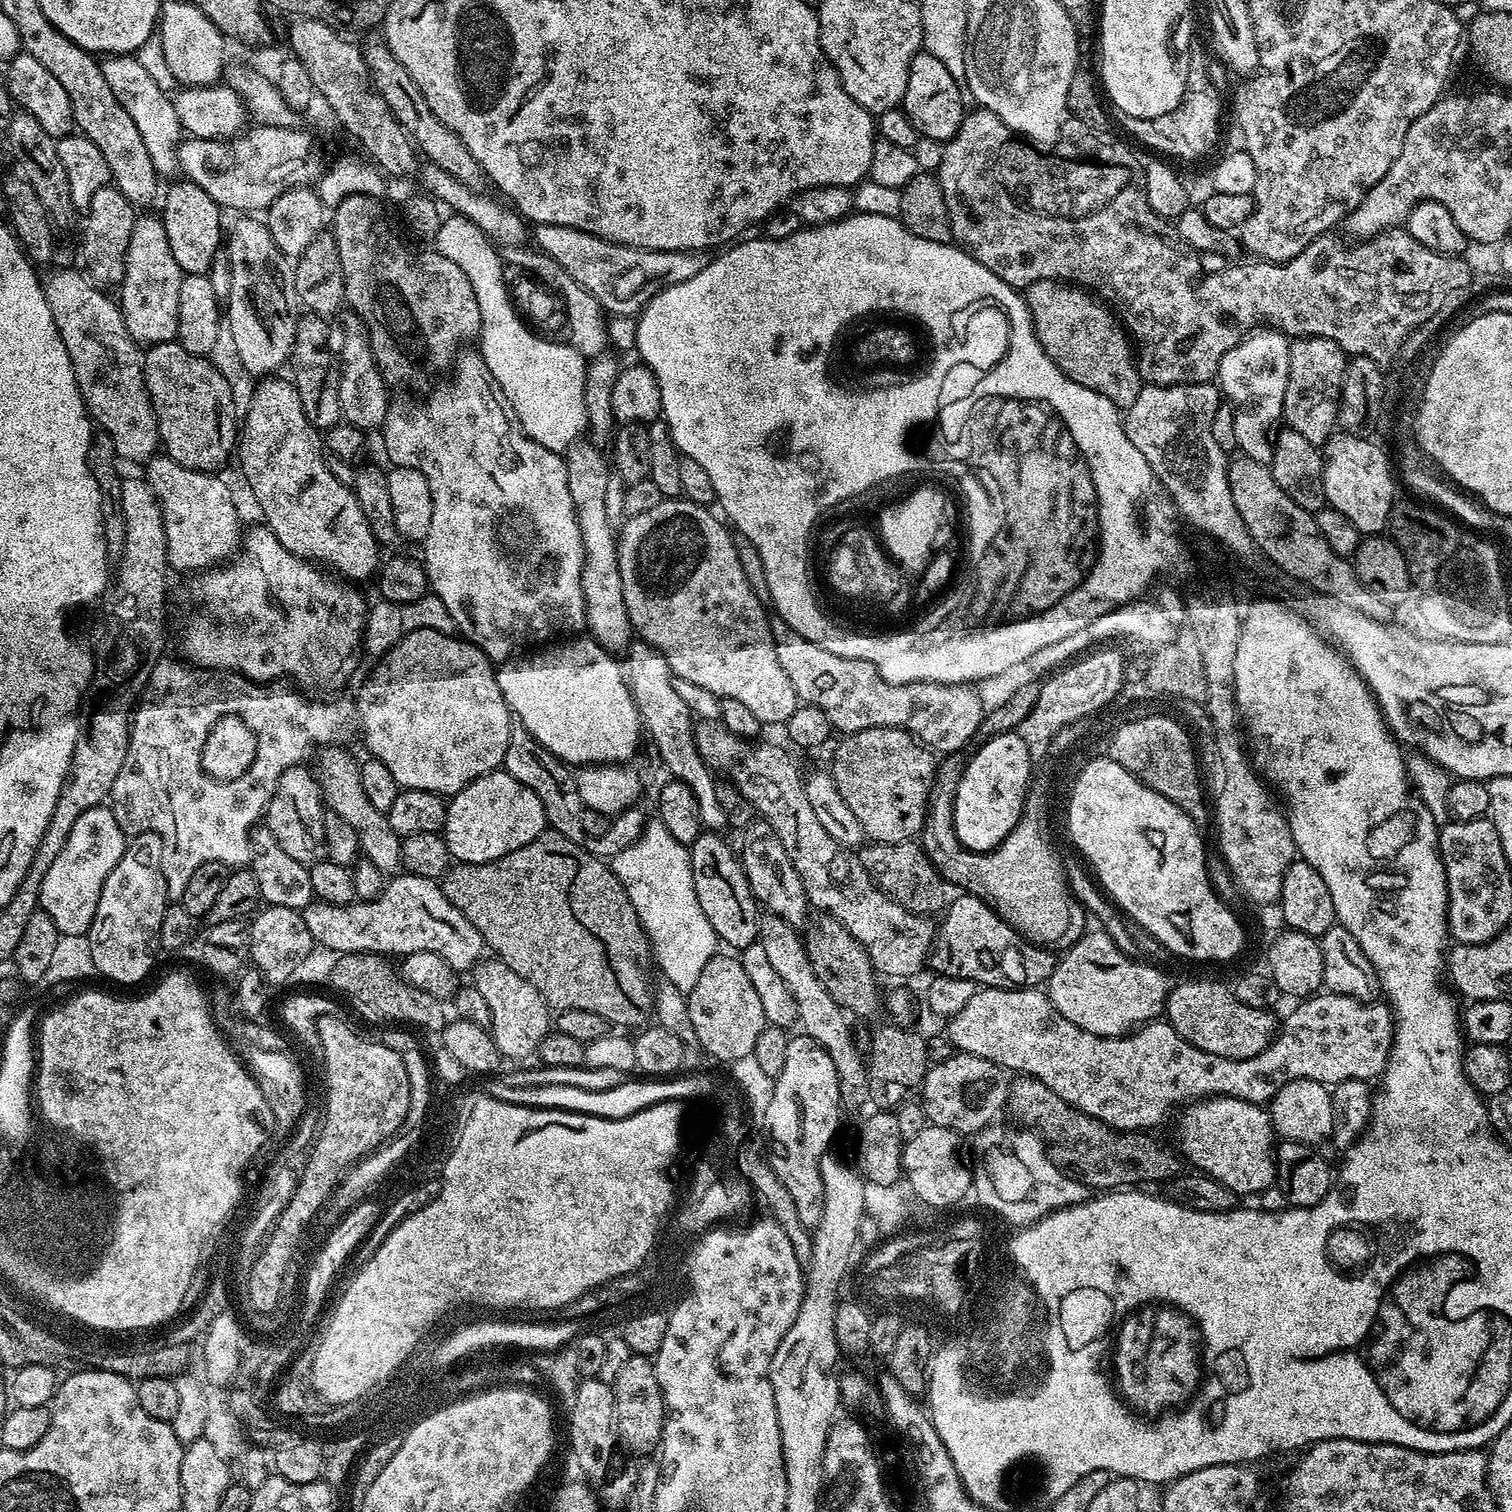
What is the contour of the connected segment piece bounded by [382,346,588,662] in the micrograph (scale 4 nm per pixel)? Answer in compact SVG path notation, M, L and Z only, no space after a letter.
M468 346L457 352L450 369L451 376L452 384L444 384L441 388L433 387L427 393L427 395L429 394L428 400L422 401L421 404L393 403L389 407L388 416L382 425L384 448L388 451L389 458L393 460L391 463L395 467L422 470L426 482L430 482L430 498L434 502L434 514L430 514L430 530L426 530L426 538L422 542L422 548L424 548L422 563L428 572L431 591L440 599L442 606L446 606L446 610L450 610L450 618L454 618L459 635L463 639L476 648L481 648L487 654L489 660L503 662L513 654L519 653L523 649L520 648L523 644L536 646L541 642L551 641L548 640L551 636L560 636L563 632L580 634L585 631L588 619L586 618L586 606L582 594L582 566L584 565L582 534L576 517L576 503L574 498L570 498L570 486L566 482L566 466L561 453L546 450L546 446L534 442L534 446L537 447L532 448L530 446L530 458L522 460L522 464L520 464L522 468L514 470L512 466L508 468L508 464L498 464L496 462L498 452L500 452L500 446L498 446L500 438L504 436L506 430L508 432L519 430L520 424L517 422L516 417L512 415L511 407L506 403L504 397L500 395L496 381L489 374L486 362L480 357L479 351Z

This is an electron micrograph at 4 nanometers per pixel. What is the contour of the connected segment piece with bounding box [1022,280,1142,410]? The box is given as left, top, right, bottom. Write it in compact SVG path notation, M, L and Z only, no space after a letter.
M1036 280L1023 289L1022 295L1028 303L1034 334L1042 350L1046 350L1048 357L1055 362L1058 370L1062 370L1062 374L1066 374L1066 378L1078 382L1078 386L1086 386L1086 390L1102 394L1102 398L1110 398L1110 402L1114 402L1114 406L1118 409L1127 410L1130 406L1134 406L1142 381L1133 345L1121 321L1095 295L1089 294L1083 287L1059 280Z

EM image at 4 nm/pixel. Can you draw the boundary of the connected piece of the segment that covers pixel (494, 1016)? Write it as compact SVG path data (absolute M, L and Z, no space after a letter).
M495 958L481 959L471 969L470 980L478 994L486 998L490 1031L501 1057L524 1060L531 1052L533 1055L539 1049L542 1038L550 1031L550 1009L542 994L538 994L538 990L534 990L534 986L530 986L522 974L514 974L506 962Z

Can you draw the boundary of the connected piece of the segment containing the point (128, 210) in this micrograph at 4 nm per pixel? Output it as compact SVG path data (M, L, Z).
M115 186L98 190L90 202L84 220L84 264L86 275L93 284L115 289L124 281L126 246L130 246L130 230L134 230L138 212Z

